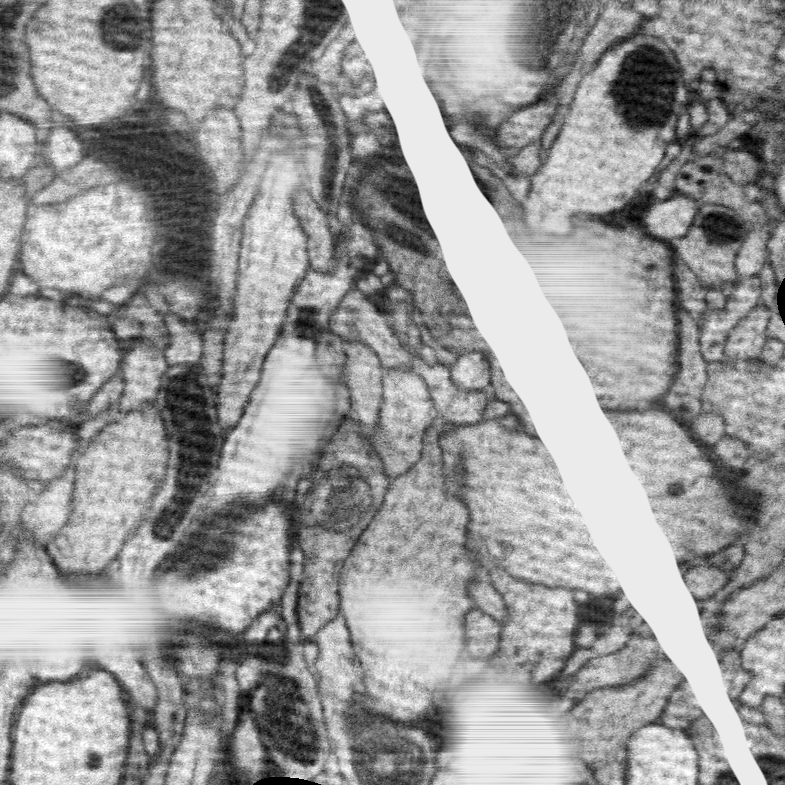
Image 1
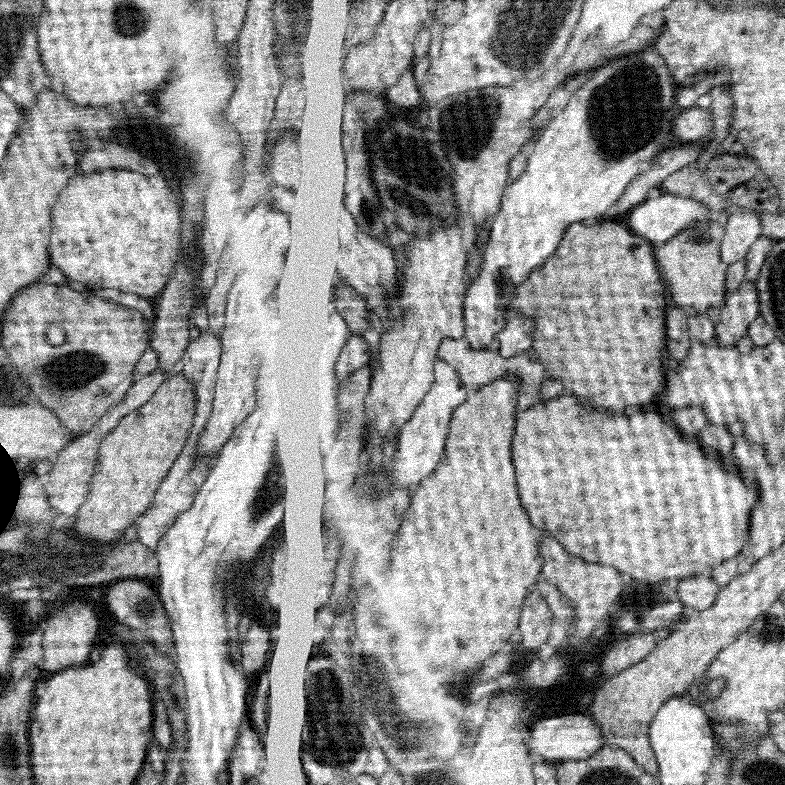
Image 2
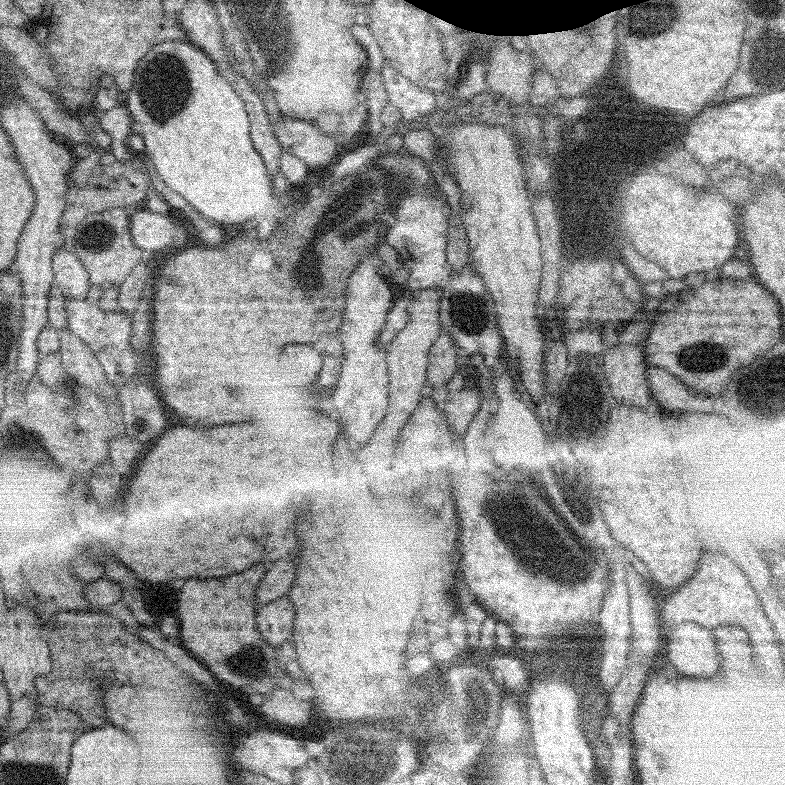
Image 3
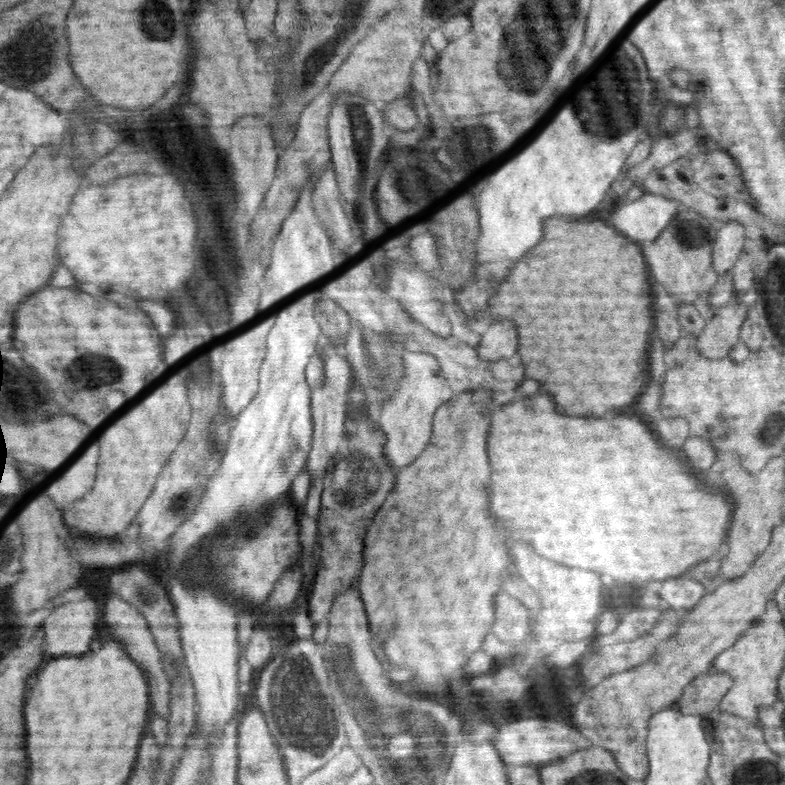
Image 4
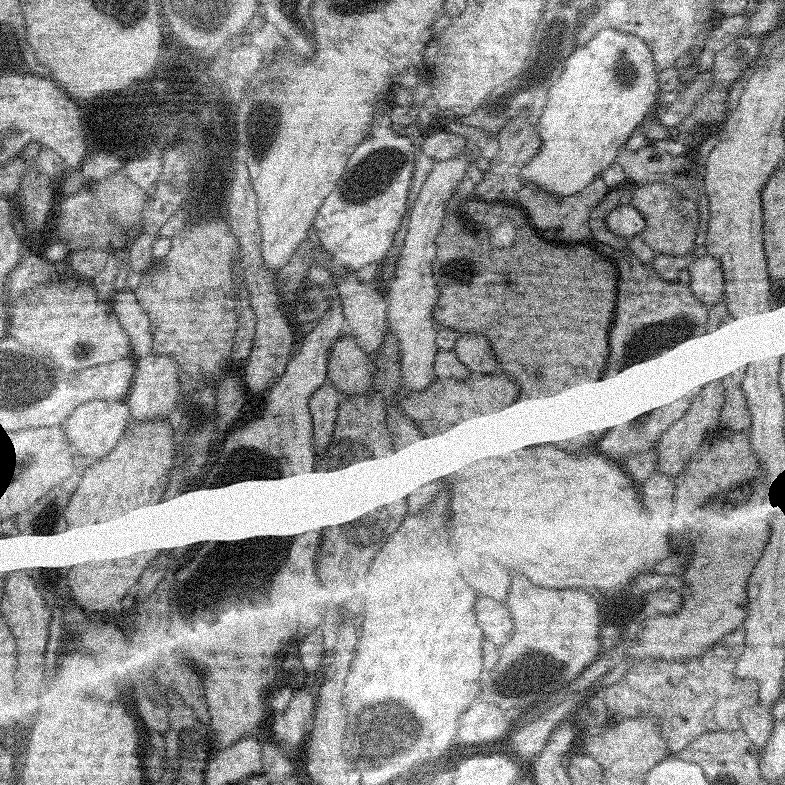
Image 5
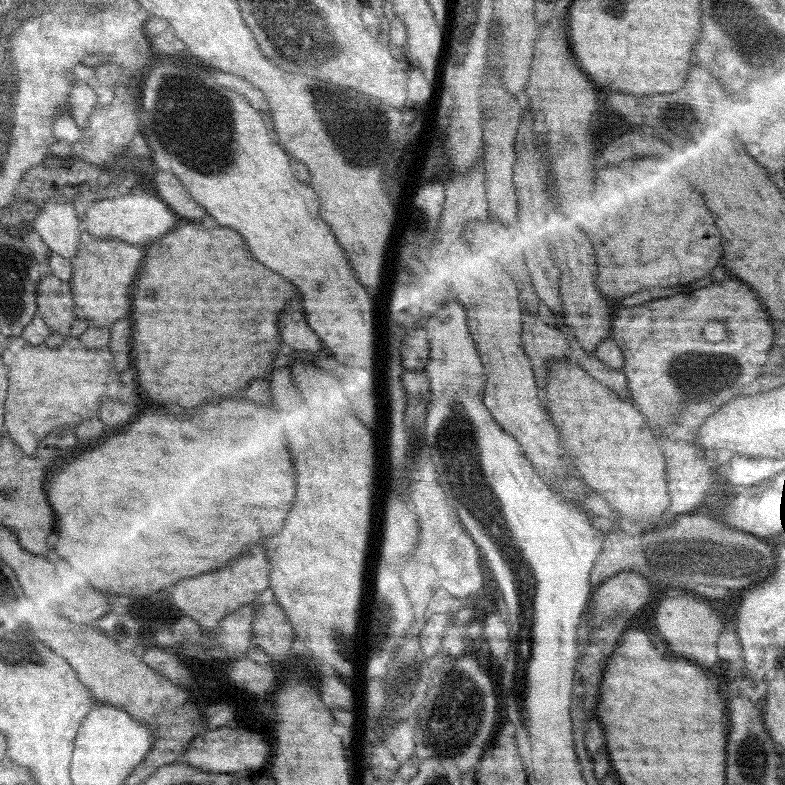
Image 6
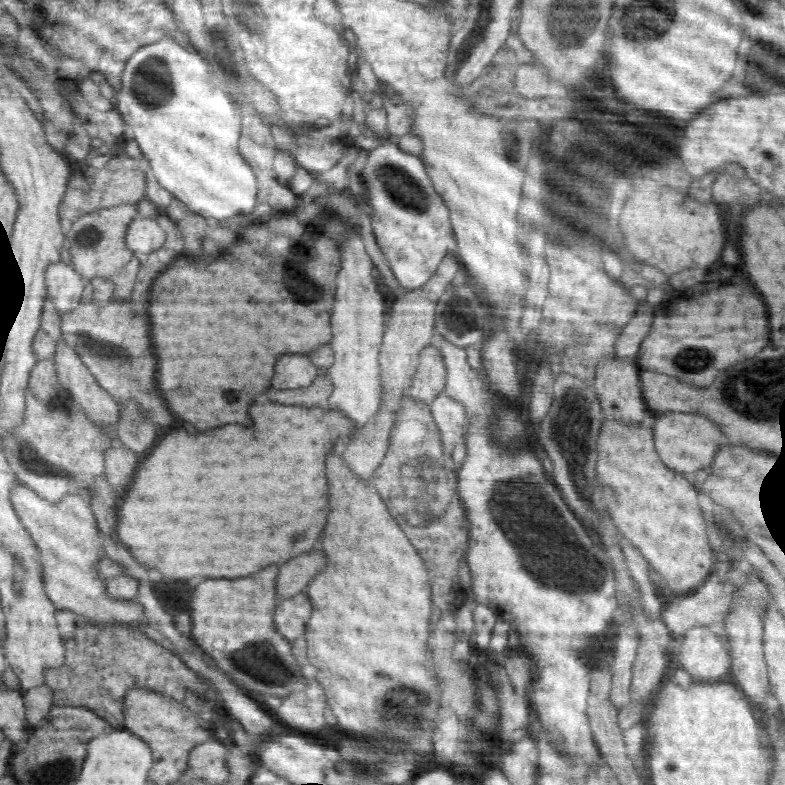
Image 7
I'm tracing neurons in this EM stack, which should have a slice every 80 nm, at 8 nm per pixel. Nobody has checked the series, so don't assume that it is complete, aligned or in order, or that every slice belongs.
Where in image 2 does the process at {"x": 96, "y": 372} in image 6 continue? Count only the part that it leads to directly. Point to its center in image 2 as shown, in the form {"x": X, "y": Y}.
{"x": 755, "y": 397}

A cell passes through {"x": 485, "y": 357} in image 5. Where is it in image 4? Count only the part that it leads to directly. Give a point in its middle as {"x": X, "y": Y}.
{"x": 501, "y": 341}

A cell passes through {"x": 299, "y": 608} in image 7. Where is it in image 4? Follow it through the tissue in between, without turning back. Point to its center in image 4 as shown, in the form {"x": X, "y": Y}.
{"x": 512, "y": 622}

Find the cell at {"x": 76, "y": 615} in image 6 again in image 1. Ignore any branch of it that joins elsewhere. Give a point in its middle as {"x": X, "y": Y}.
{"x": 706, "y": 582}

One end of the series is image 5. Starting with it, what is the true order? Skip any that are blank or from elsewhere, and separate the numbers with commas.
5, 7, 3, 1, 4, 2, 6

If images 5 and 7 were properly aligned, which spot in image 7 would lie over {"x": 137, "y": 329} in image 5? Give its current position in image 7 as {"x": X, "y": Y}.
{"x": 637, "y": 341}

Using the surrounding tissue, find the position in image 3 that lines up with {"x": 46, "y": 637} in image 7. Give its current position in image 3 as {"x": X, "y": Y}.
{"x": 37, "y": 639}

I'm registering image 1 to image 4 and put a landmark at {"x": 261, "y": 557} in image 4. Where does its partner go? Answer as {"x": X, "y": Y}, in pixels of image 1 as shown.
{"x": 247, "y": 576}

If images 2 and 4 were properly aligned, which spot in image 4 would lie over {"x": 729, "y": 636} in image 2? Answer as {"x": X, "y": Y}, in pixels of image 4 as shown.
{"x": 723, "y": 640}

